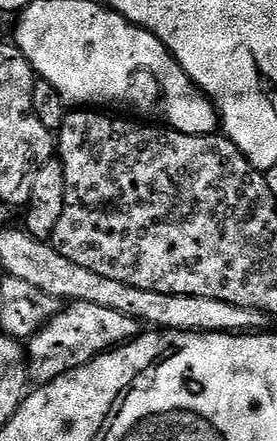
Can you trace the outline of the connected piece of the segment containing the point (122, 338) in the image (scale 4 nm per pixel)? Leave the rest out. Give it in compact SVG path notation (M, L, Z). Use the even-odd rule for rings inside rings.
M87 301L70 302L62 306L55 317L51 317L46 327L40 327L27 340L30 380L37 385L55 381L55 377L87 365L95 356L104 355L106 351L137 338L142 331L138 319L127 317L127 313L119 313L119 309L106 309L104 305L91 305Z

